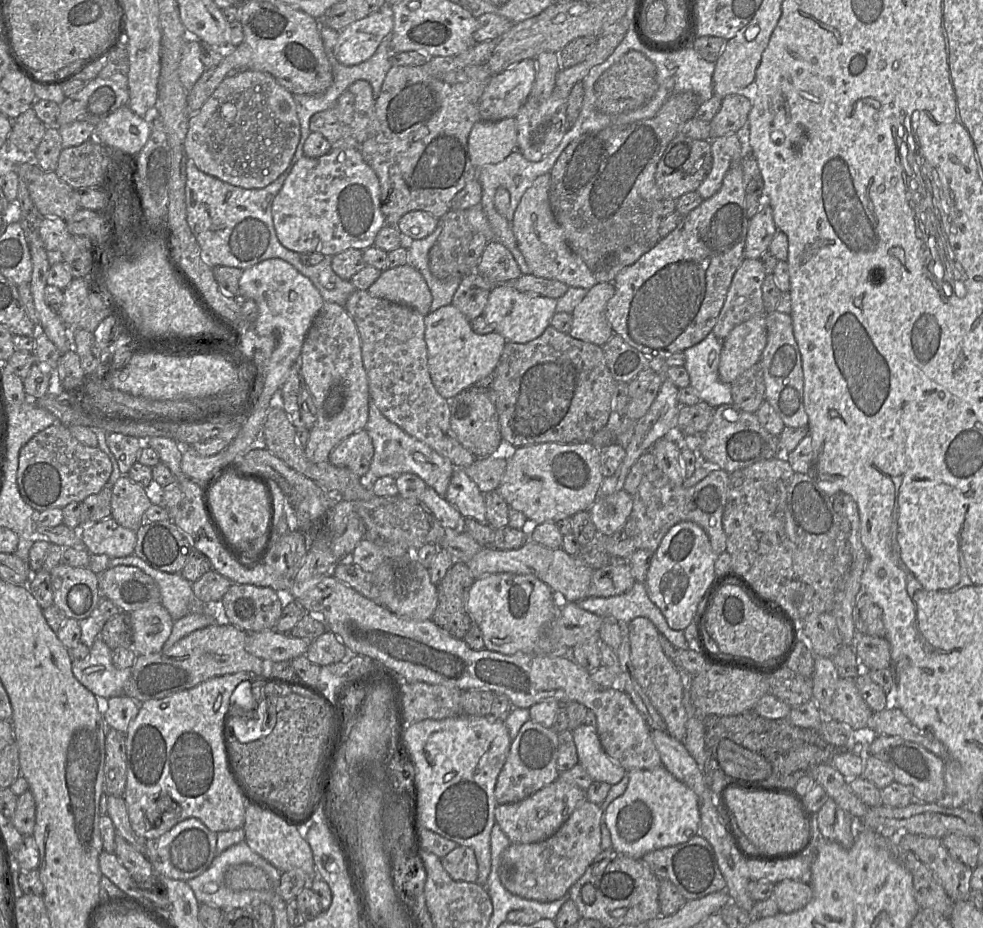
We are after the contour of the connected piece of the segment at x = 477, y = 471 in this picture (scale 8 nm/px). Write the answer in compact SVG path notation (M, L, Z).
M489 456L476 459L473 464L465 467L464 471L480 491L486 494L498 488L506 466L506 458Z

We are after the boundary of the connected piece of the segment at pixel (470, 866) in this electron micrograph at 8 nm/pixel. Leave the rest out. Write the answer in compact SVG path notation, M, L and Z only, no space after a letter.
M458 845L441 858L442 865L453 880L477 882L478 865L471 848Z

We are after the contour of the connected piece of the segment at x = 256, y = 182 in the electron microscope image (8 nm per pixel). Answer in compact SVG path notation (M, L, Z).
M246 70L234 76L227 76L215 92L208 98L198 112L193 112L185 139L185 150L188 159L192 159L202 172L214 176L223 182L245 189L261 189L274 182L291 165L297 146L300 142L300 122L296 113L293 94L281 86L271 75L265 72Z

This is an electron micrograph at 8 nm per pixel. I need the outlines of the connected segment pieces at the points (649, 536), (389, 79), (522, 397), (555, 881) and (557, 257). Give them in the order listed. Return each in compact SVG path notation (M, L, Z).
M658 467L648 472L633 495L633 510L630 519L636 526L636 549L655 552L662 538L675 524L694 522L707 534L716 555L726 551L726 535L722 516L726 504L729 473L719 467L711 467L710 473L695 486L684 488L674 484Z
M394 66L389 69L379 95L375 99L374 111L367 129L367 138L361 146L361 154L364 161L373 169L380 185L380 207L387 224L396 226L400 218L414 210L429 213L437 219L441 219L451 210L451 202L454 196L470 181L476 178L476 168L472 165L468 153L468 137L473 125L480 121L479 101L488 81L469 81L466 83L449 84L435 79L426 74L421 66Z
M549 326L538 338L527 343L506 342L499 363L489 380L484 386L489 390L491 399L495 405L500 433L503 441L508 442L514 448L542 443L572 444L589 442L592 437L602 430L608 423L611 414L611 399L616 386L604 357L601 346L575 339L570 334L562 333L554 327Z
M584 800L575 808L558 831L547 839L530 844L511 843L503 851L500 859L498 875L502 885L512 894L538 902L551 902L563 897L601 852L600 823L602 817L603 812L600 805Z
M550 173L539 176L523 194L514 213L511 228L531 274L553 279L569 288L591 289L598 282L583 260L568 246L563 229L556 221L549 201Z

